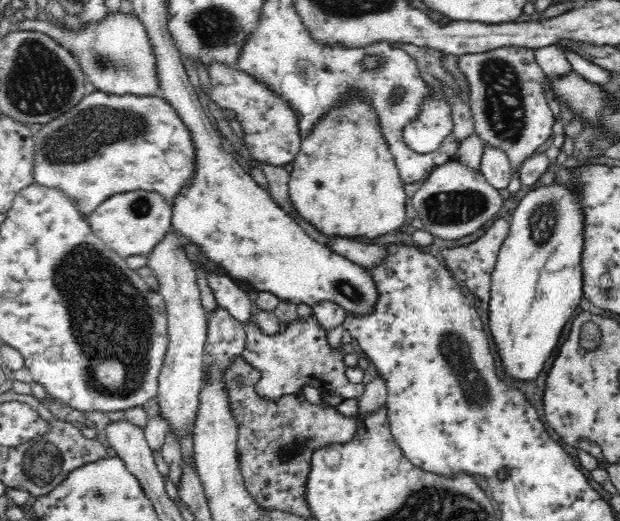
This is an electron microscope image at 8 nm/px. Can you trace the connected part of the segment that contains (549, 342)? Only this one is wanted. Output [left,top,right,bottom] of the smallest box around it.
[489,164,596,381]

